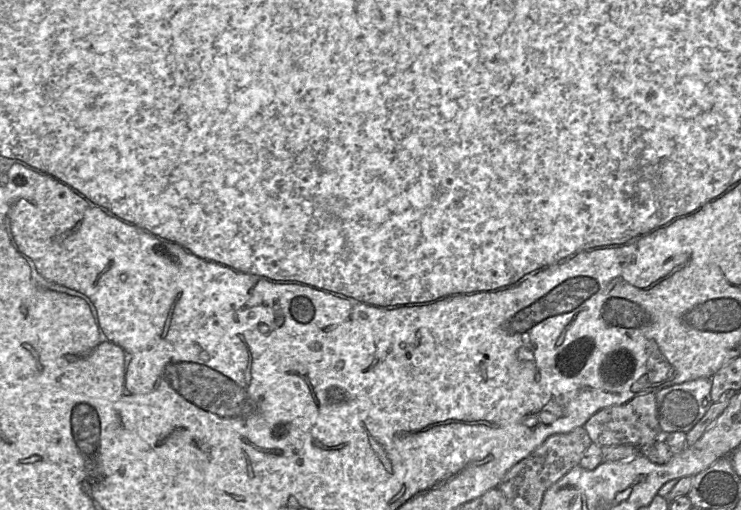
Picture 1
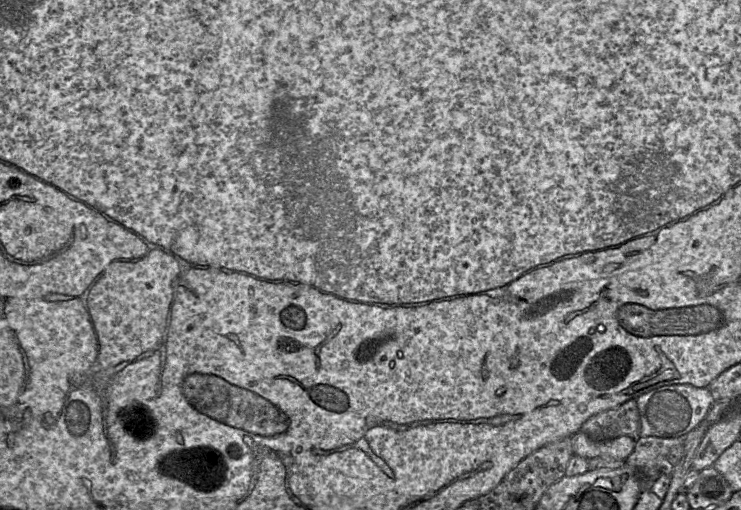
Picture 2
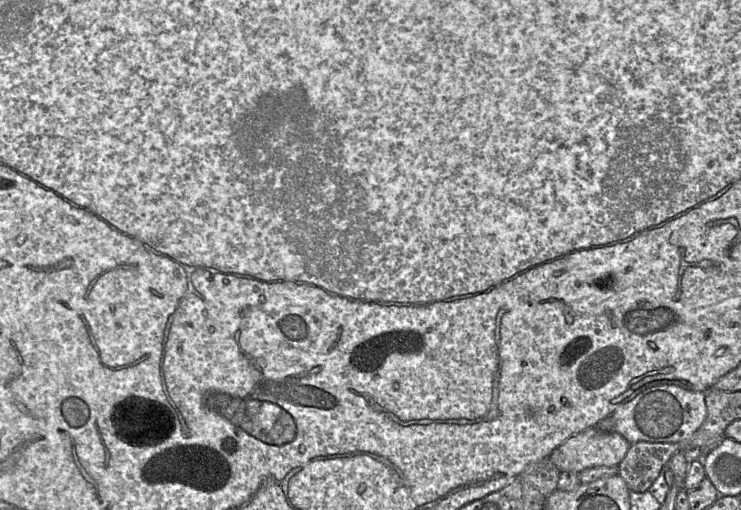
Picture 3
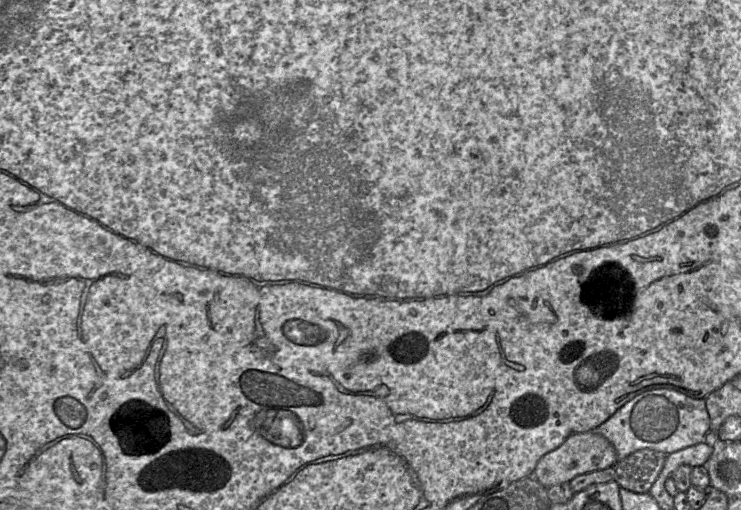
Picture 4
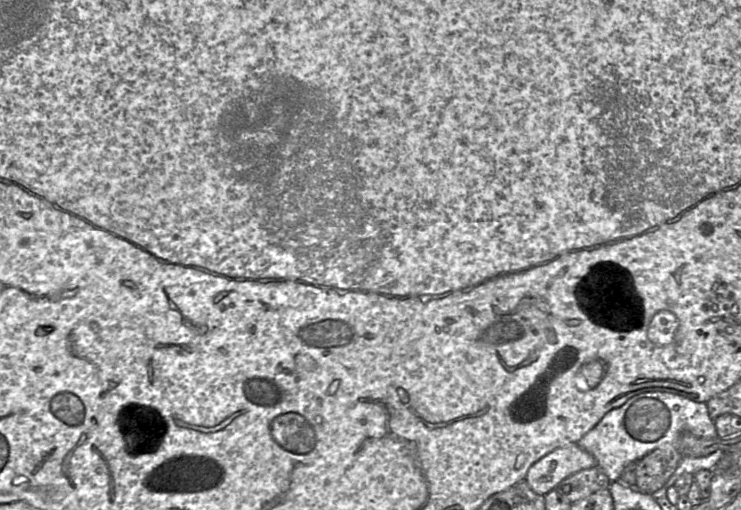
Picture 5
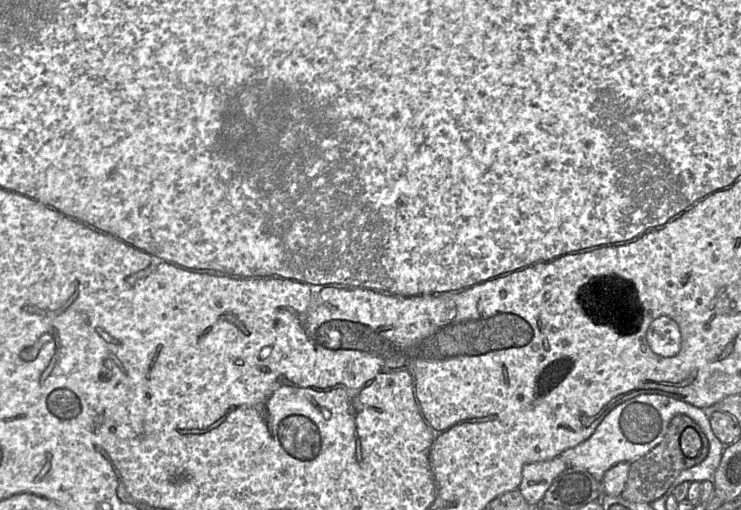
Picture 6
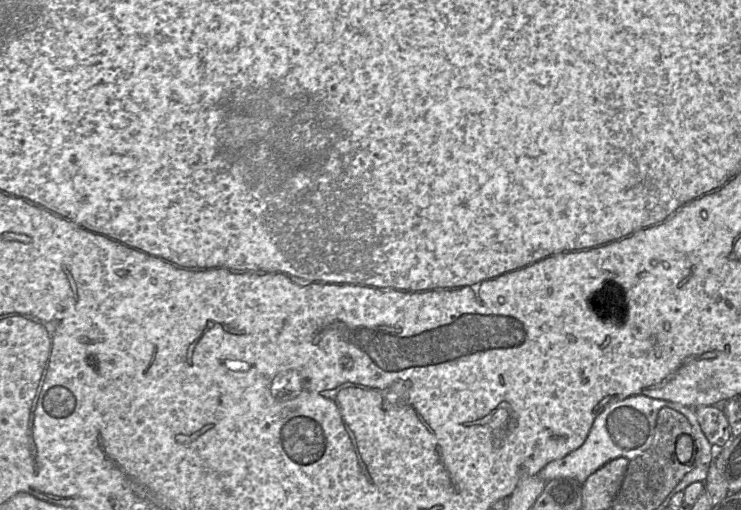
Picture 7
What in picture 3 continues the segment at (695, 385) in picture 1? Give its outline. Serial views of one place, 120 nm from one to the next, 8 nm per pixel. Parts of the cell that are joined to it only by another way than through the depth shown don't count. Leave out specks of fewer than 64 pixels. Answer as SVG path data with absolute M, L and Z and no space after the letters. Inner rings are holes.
M661 385L643 391L621 405L611 414L613 432L620 434L630 445L645 441L651 443L677 443L690 438L707 417L705 392L692 391L677 385Z

